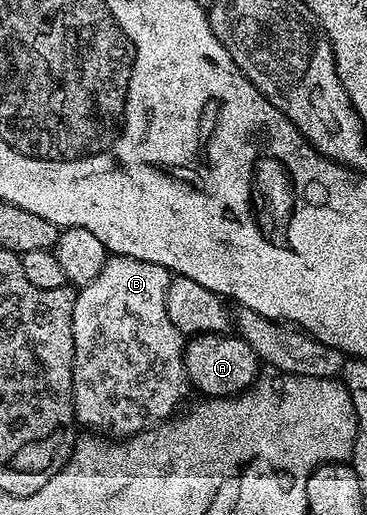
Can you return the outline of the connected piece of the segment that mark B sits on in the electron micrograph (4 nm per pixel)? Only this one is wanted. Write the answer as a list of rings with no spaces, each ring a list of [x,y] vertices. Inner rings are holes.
[[[110,255],[103,270],[99,270],[99,278],[95,278],[89,284],[80,285],[73,311],[73,415],[78,425],[86,424],[89,427],[86,429],[96,430],[109,438],[136,436],[138,432],[156,428],[158,424],[170,419],[180,409],[177,407],[184,402],[185,395],[191,392],[189,376],[185,373],[186,341],[183,339],[183,333],[171,322],[171,318],[167,318],[167,286],[170,279],[169,269],[155,262]]]

